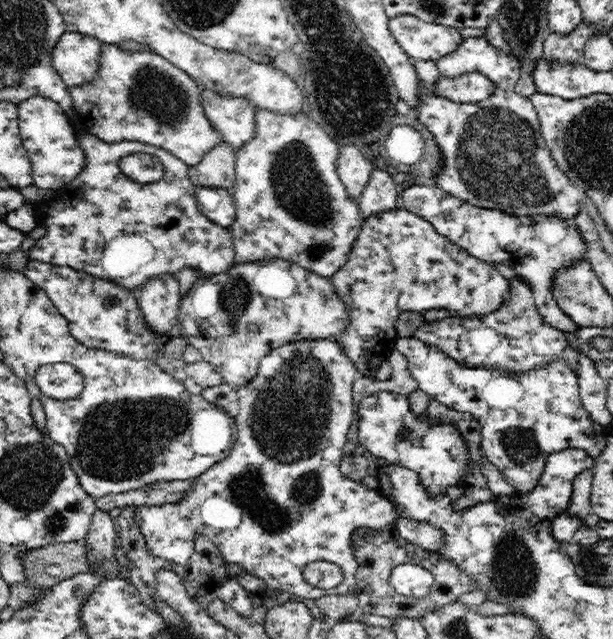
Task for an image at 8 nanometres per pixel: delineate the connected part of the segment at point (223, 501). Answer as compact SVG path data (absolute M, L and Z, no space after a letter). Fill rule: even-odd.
M301 340L272 349L260 361L255 379L235 387L240 410L234 416L235 441L228 456L195 477L193 487L182 501L135 507L134 519L148 552L178 565L188 564L194 554L195 537L201 535L219 548L228 564L243 567L261 578L266 587L290 593L310 604L329 593L354 594L359 564L353 536L364 529L369 529L370 533L383 531L399 518L383 494L349 480L340 470L345 437L355 415L352 385L359 376L341 345L333 340ZM315 561L336 564L342 570L341 583L331 590L313 587L305 580L304 570Z

